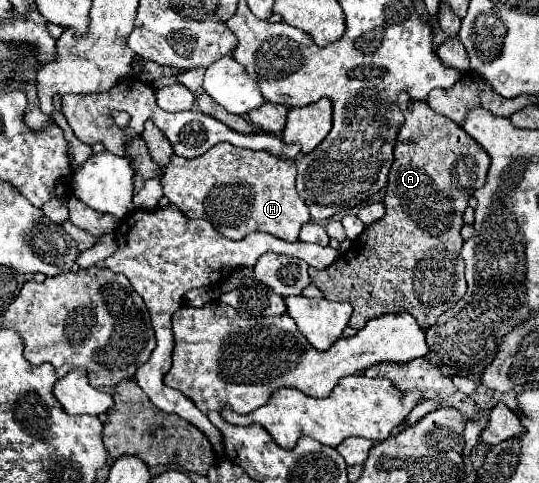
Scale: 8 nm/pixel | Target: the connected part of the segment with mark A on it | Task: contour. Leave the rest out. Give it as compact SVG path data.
M402 92L402 94L398 96L398 104L400 104L400 110L402 110L402 114L404 114L404 126L402 126L402 130L398 132L398 142L396 142L396 148L394 148L394 164L392 164L392 168L390 168L388 186L386 186L386 196L384 196L384 200L382 200L382 204L384 204L384 208L386 208L386 216L382 216L382 220L378 220L378 222L366 226L364 232L356 238L356 248L354 248L354 244L352 244L352 248L350 248L346 254L342 254L332 266L328 266L328 268L324 268L324 270L316 270L316 268L310 268L310 270L308 270L308 272L310 272L310 278L312 278L312 284L322 290L322 294L324 294L326 300L332 300L332 302L342 302L342 300L344 300L344 302L350 302L350 304L354 306L352 318L350 318L350 322L348 322L354 330L362 330L364 324L366 324L368 320L372 320L372 318L378 318L378 316L384 316L384 314L394 314L394 312L410 312L410 314L418 320L418 324L420 324L424 330L428 330L428 328L436 322L436 318L438 318L440 314L444 314L446 310L450 310L450 308L464 296L464 292L466 292L464 260L462 260L462 254L460 254L460 248L462 248L462 242L464 242L462 236L460 236L460 228L462 228L462 224L464 224L464 222L462 222L462 214L464 214L464 210L466 210L466 206L468 206L468 196L470 196L476 188L482 188L482 184L486 182L486 174L488 174L488 166L490 166L490 157L477 142L474 142L474 140L462 130L462 126L454 124L454 122L452 122L450 118L446 118L446 116L440 116L440 114L432 112L426 102L410 100L408 94Z

